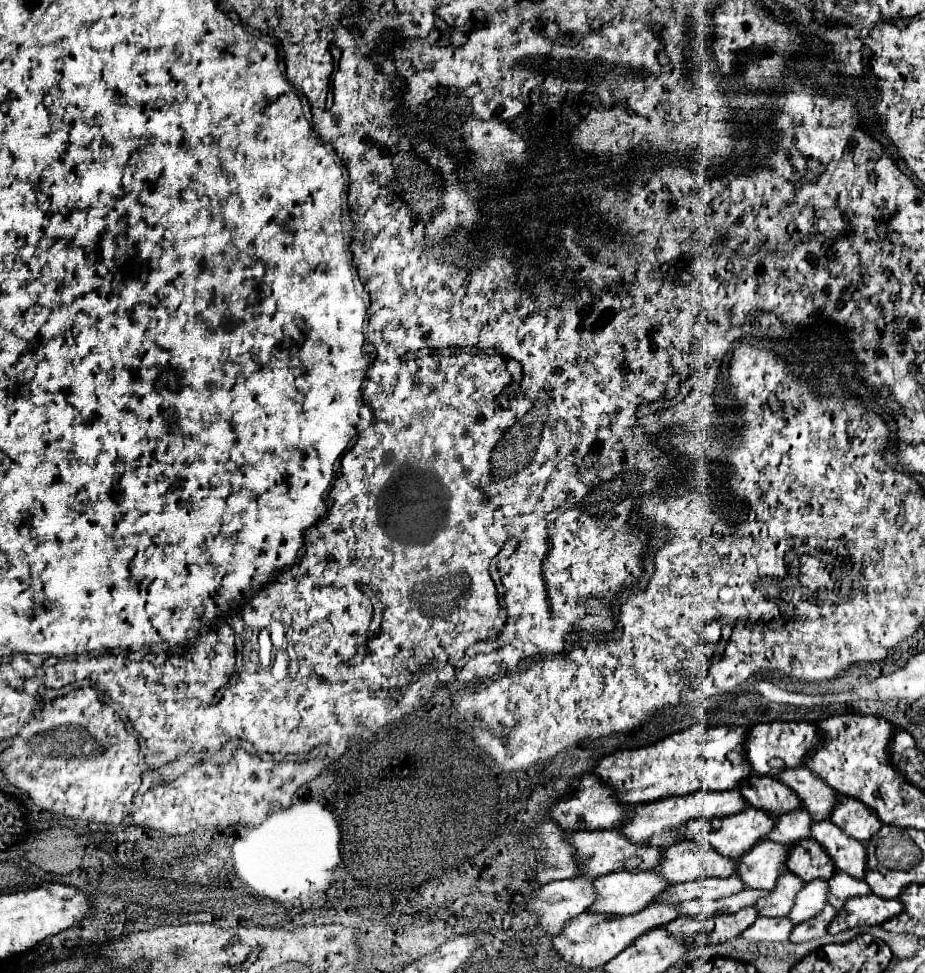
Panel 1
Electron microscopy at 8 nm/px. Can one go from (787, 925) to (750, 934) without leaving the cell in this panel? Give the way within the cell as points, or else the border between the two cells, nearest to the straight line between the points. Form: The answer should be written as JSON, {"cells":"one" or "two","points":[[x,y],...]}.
{"cells":"one","points":[[783,928]]}

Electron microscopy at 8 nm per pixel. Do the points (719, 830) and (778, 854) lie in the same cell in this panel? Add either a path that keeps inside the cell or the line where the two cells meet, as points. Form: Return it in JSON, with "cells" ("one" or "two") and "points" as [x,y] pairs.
{"cells":"two","points":[[738,860],[740,857],[743,857],[746,853],[751,852],[751,850],[755,848],[757,844],[760,844],[760,841],[763,841],[767,838]]}

